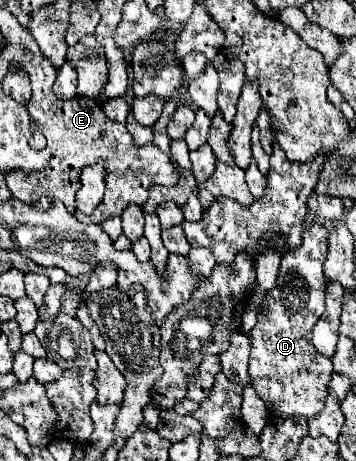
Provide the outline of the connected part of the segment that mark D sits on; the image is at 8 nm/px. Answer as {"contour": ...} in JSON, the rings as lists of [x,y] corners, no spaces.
{"contour":[[[314,224],[304,230],[302,244],[282,256],[278,286],[266,296],[258,310],[258,322],[248,332],[252,340],[248,368],[252,386],[272,416],[302,414],[310,418],[324,408],[326,388],[332,376],[332,362],[316,352],[316,348],[310,344],[310,336],[314,324],[324,312],[326,280],[322,266],[328,252],[328,234],[330,232],[324,224]]]}

